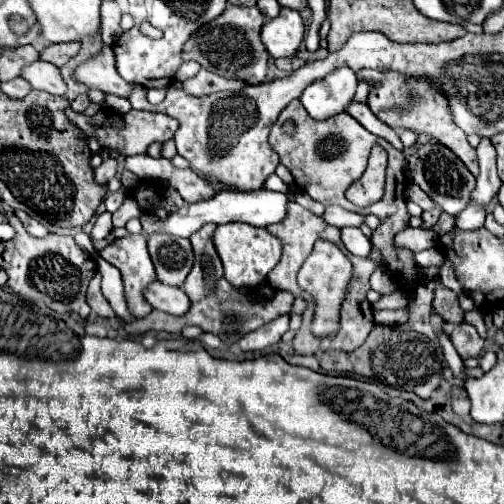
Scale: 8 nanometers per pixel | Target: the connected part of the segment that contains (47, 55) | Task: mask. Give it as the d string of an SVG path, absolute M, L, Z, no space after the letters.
M62 42L62 44L50 44L40 52L40 58L46 62L52 62L54 66L64 66L72 56L78 54L82 42Z

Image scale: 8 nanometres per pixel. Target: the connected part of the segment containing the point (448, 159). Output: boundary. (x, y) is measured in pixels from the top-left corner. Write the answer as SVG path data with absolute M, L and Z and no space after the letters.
M426 142L422 146L418 146L410 160L410 174L412 174L412 182L418 184L438 206L442 206L442 210L450 216L458 216L468 204L470 204L470 196L476 188L476 178L472 176L472 172L462 164L462 160L444 144L438 142Z

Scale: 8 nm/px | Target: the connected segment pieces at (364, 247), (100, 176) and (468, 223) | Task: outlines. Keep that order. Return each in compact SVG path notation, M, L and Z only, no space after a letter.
M342 228L342 242L354 256L368 258L372 252L372 242L360 232L360 228Z
M114 158L104 160L104 162L94 170L94 180L96 180L98 184L108 184L108 180L114 178L116 168L118 168L118 162L116 162Z
M470 204L458 218L456 218L456 228L462 228L462 230L474 230L478 226L484 224L484 218L486 218L486 208L482 204Z

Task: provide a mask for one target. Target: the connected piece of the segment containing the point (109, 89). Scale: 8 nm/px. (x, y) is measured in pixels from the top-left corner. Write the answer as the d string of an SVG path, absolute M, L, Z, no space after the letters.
M104 44L102 50L84 60L76 70L74 70L74 80L88 88L98 88L106 94L116 94L116 96L128 96L130 84L118 76L116 70L116 56L112 46Z

